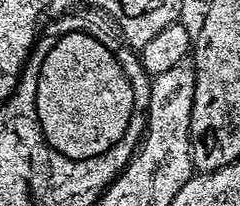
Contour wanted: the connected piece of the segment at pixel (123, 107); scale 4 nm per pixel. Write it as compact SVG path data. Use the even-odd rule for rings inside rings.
M73 32L62 34L55 39L53 48L49 48L49 56L45 56L45 64L41 64L39 83L37 84L37 116L41 120L41 128L45 132L45 140L65 152L65 156L74 158L92 158L109 148L109 144L117 144L127 130L130 122L129 112L133 107L129 88L129 80L125 72L115 62L111 62L113 52L88 34Z

